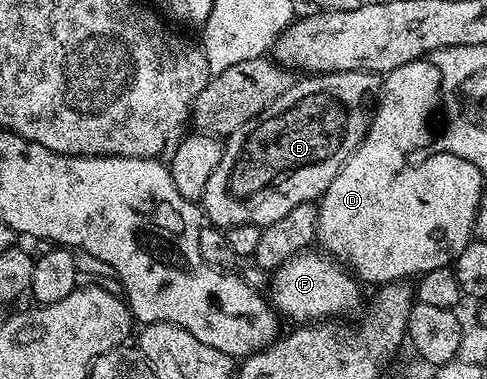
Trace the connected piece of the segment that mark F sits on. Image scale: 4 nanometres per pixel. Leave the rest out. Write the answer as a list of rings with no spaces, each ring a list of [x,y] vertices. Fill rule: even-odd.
[[[307,250],[297,252],[288,262],[284,262],[280,267],[273,269],[270,280],[270,292],[268,299],[274,306],[279,317],[295,320],[293,323],[298,326],[305,326],[311,322],[326,322],[331,318],[342,318],[345,312],[350,312],[358,304],[359,281],[353,275],[348,274],[347,269],[339,264],[333,256],[325,251]]]

